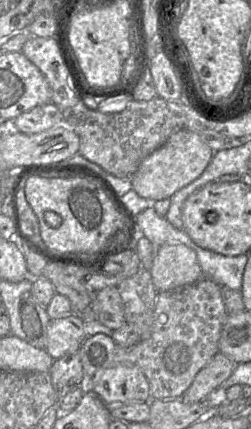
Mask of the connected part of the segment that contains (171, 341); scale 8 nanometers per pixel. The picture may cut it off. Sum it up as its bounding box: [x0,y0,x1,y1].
[79,278,227,400]

